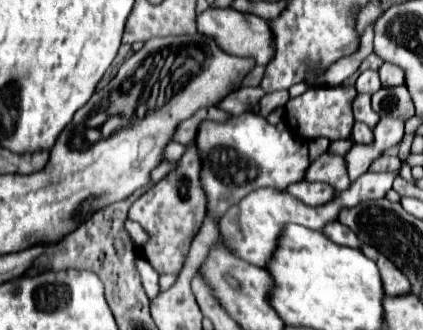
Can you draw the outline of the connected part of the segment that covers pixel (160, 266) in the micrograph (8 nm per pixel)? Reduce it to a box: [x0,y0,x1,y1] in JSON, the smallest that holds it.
[128,146,206,274]

